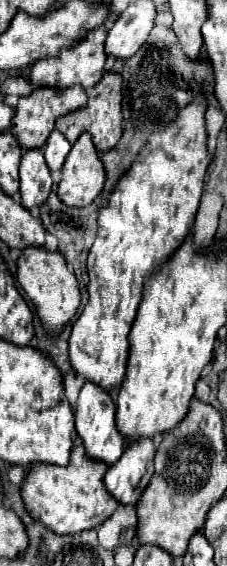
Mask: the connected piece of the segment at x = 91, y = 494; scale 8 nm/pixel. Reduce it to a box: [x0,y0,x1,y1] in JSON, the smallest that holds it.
[21,444,119,534]

